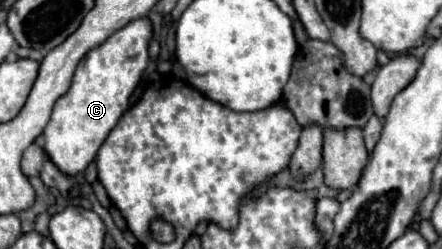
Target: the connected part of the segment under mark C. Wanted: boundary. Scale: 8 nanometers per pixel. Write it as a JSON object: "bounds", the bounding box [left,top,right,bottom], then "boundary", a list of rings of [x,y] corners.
{"bounds":[44,17,152,175],"boundary":[[[140,17],[112,33],[102,45],[90,49],[78,63],[70,89],[54,103],[52,117],[44,129],[44,151],[62,173],[76,175],[96,157],[100,145],[126,111],[130,95],[140,83],[148,65],[150,39],[152,21],[148,17]]]}

